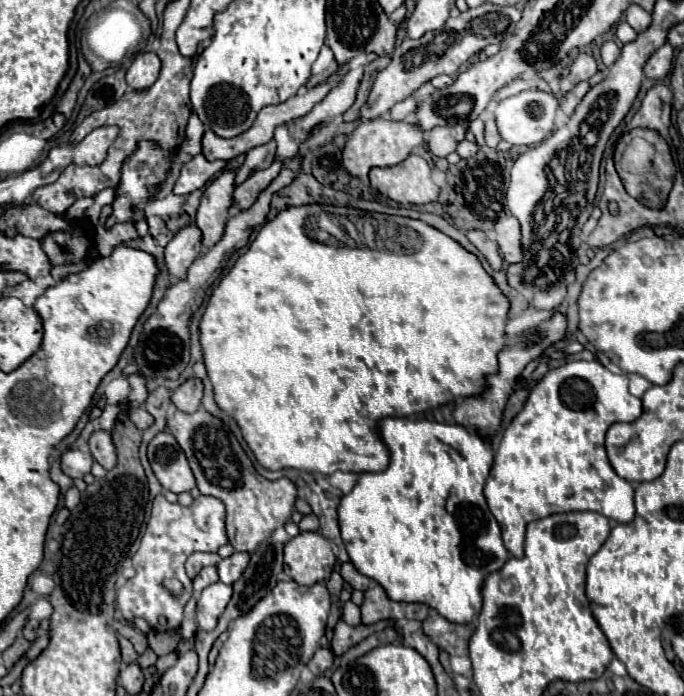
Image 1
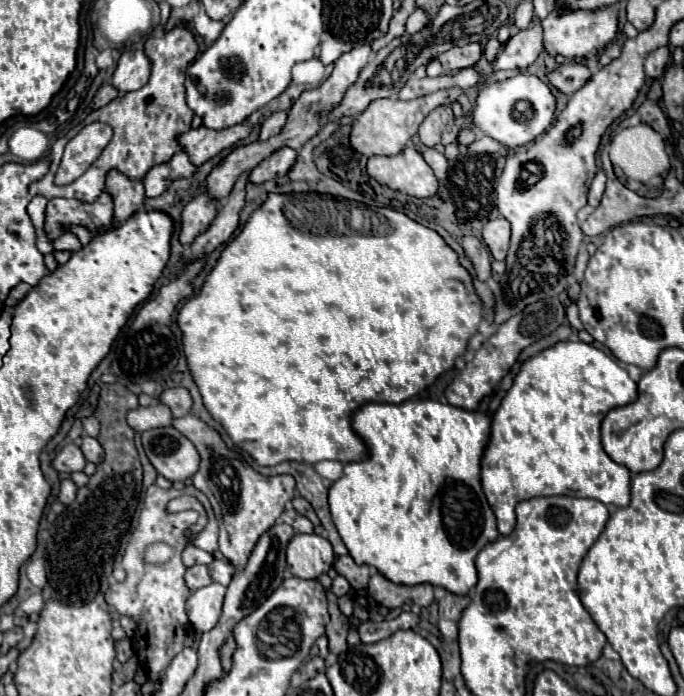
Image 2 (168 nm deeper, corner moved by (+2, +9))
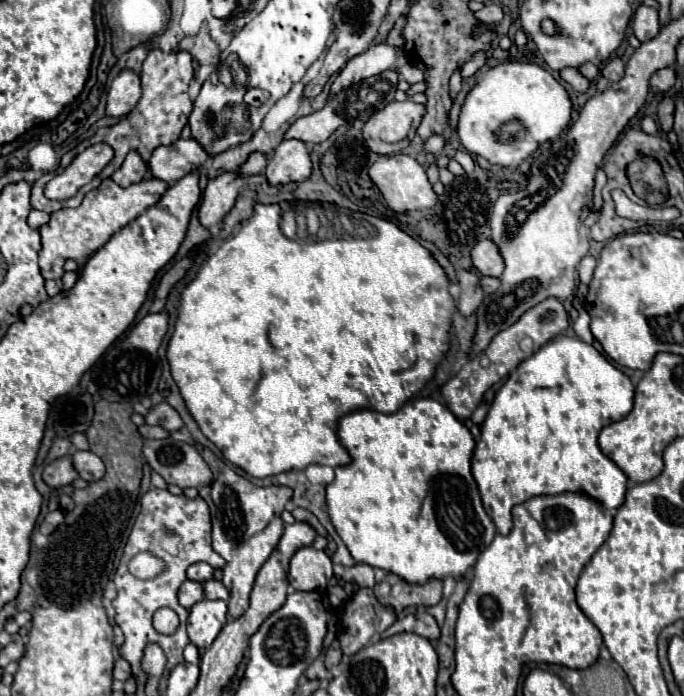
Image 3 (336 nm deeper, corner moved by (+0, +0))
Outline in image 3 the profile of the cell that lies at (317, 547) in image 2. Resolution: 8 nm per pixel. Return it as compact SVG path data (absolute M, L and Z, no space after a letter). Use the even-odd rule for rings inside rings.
M303 547L293 555L289 567L289 583L295 591L327 589L331 577L333 577L333 565L325 551Z

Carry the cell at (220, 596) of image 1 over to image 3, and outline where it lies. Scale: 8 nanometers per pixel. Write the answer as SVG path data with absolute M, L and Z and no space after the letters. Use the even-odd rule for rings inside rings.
M203 599L189 609L187 635L197 649L207 649L227 623L227 603Z

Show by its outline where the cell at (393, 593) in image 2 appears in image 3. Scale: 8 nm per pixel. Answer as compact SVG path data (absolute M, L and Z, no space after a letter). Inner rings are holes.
M387 573L381 583L375 585L375 597L383 603L393 607L397 613L401 613L405 607L411 605L437 605L441 601L441 579L429 579L423 585L411 585L403 581L399 575Z

